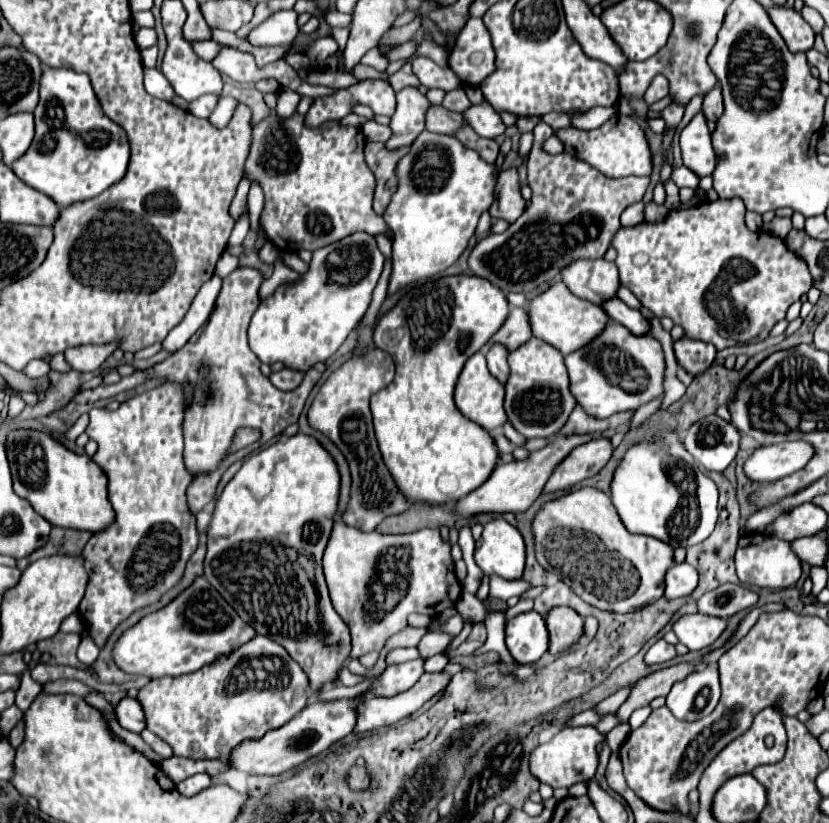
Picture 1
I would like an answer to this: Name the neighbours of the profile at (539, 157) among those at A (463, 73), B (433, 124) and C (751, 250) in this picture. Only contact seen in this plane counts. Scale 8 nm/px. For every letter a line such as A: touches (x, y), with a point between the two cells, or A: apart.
A: apart
B: apart
C: touches (614, 235)

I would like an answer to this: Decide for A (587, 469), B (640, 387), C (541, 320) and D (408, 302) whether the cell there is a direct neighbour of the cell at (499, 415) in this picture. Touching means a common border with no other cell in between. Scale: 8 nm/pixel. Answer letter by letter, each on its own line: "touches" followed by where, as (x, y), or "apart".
A: apart
B: apart
C: apart
D: touches (454, 391)

